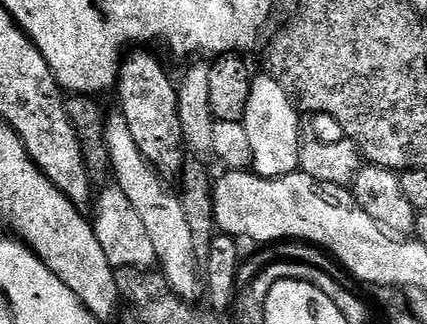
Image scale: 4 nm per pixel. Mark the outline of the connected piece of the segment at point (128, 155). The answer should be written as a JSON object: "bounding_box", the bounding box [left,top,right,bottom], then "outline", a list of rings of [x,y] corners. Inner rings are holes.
{"bounding_box":[105,115,203,300],"outline":[[[118,115],[106,121],[105,146],[109,150],[109,165],[115,184],[123,192],[123,196],[131,200],[131,205],[135,207],[135,212],[139,212],[143,224],[147,224],[147,232],[151,235],[151,244],[155,244],[160,269],[173,293],[186,300],[194,300],[200,294],[202,297],[203,274],[199,269],[199,247],[187,224],[187,212],[181,207],[180,197],[174,191],[173,194],[169,191],[170,183],[143,156],[125,117]]]}

